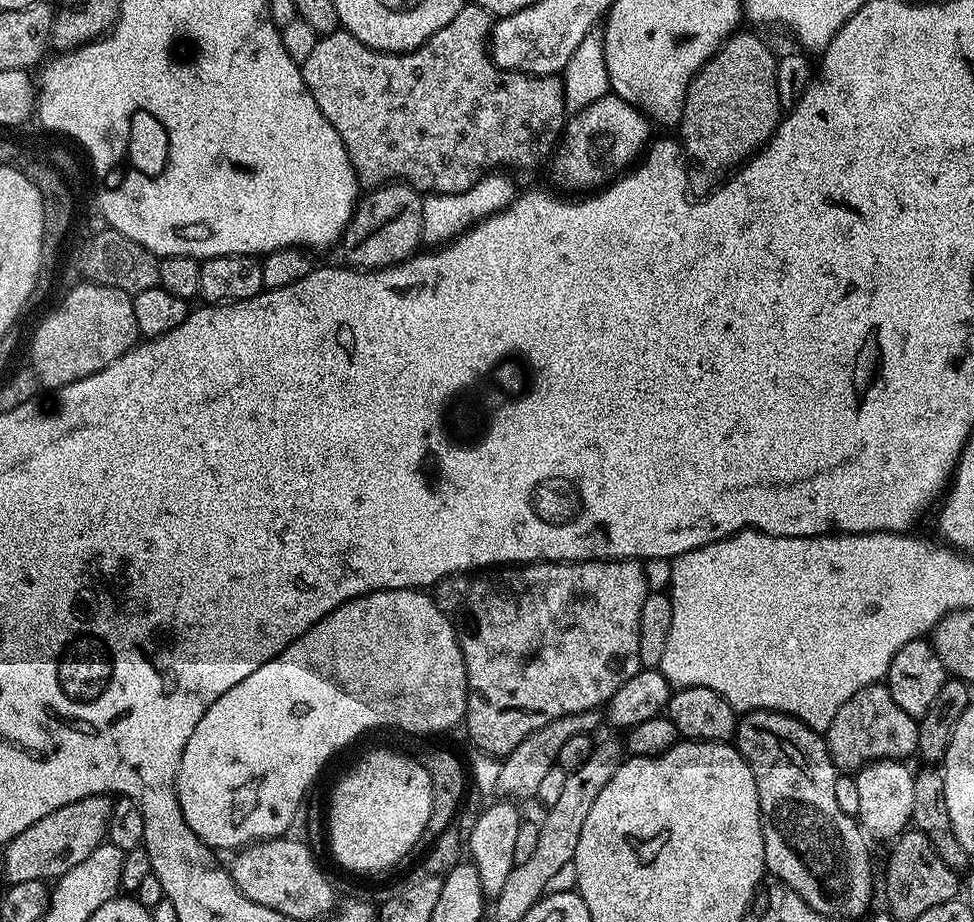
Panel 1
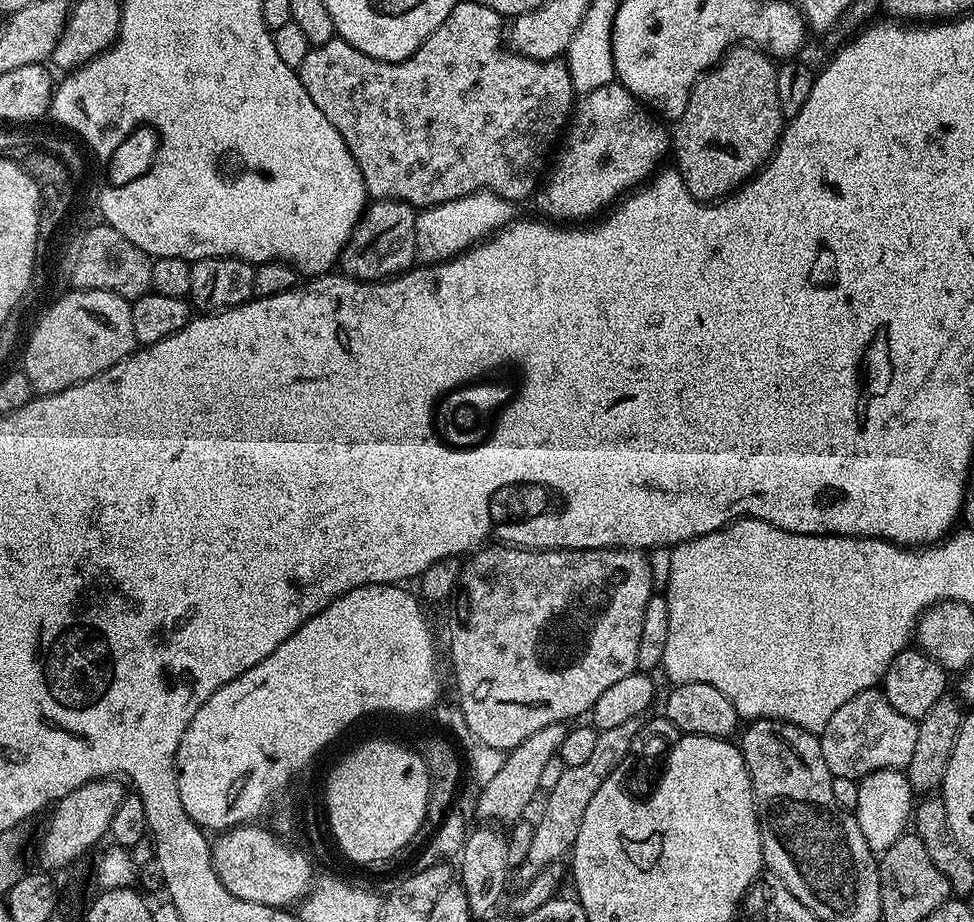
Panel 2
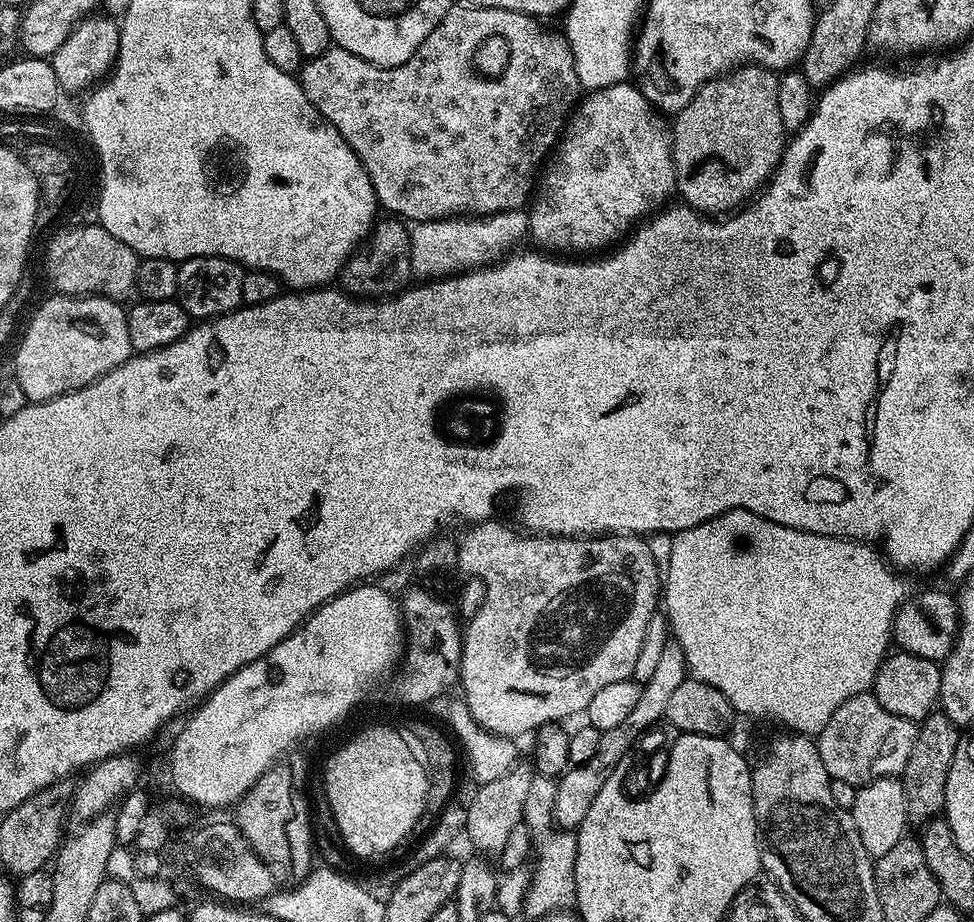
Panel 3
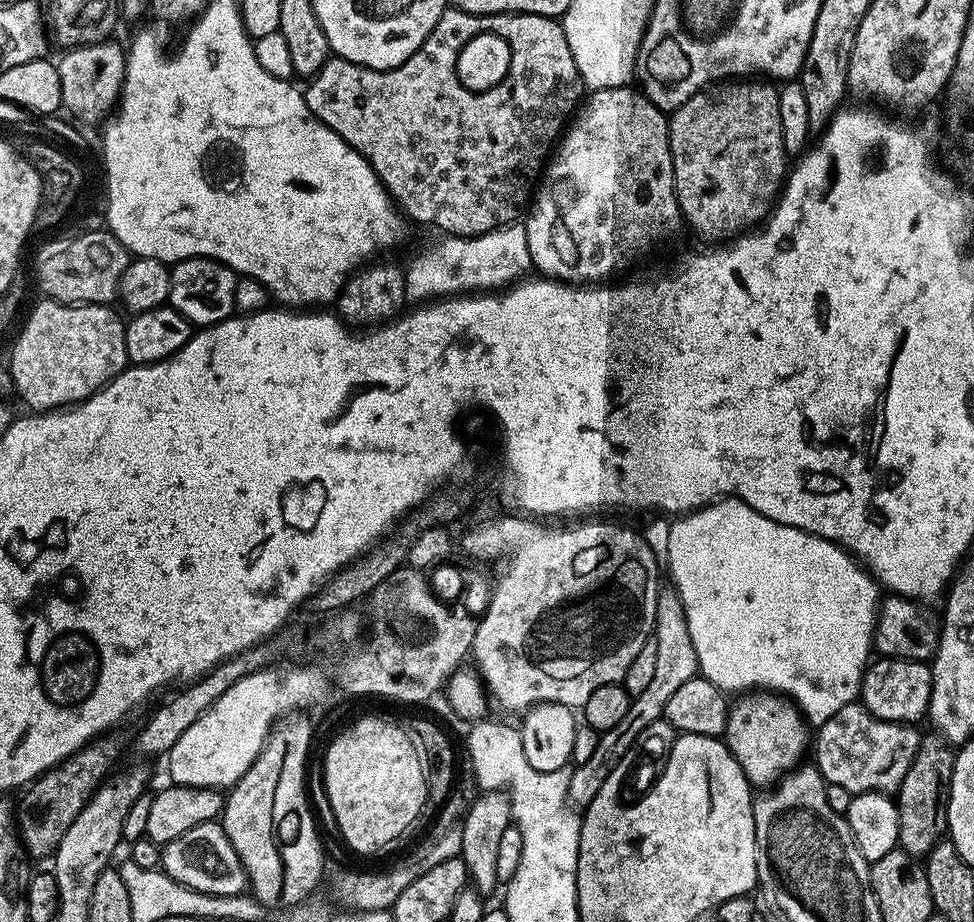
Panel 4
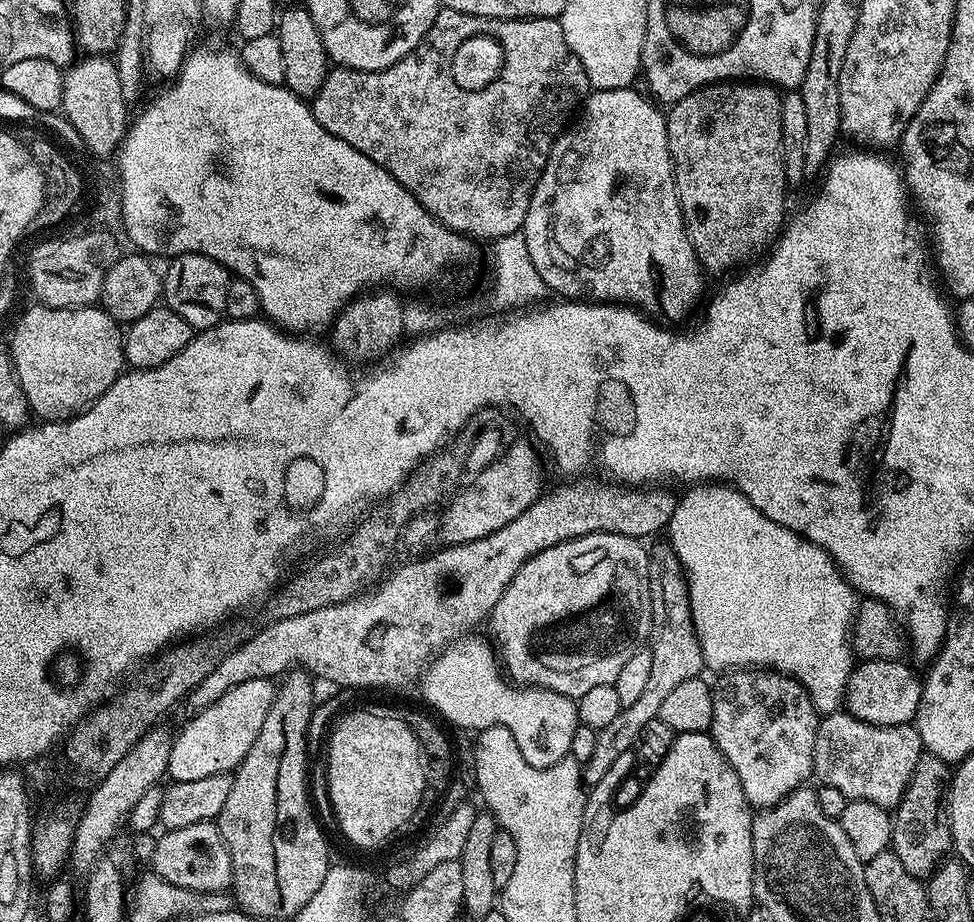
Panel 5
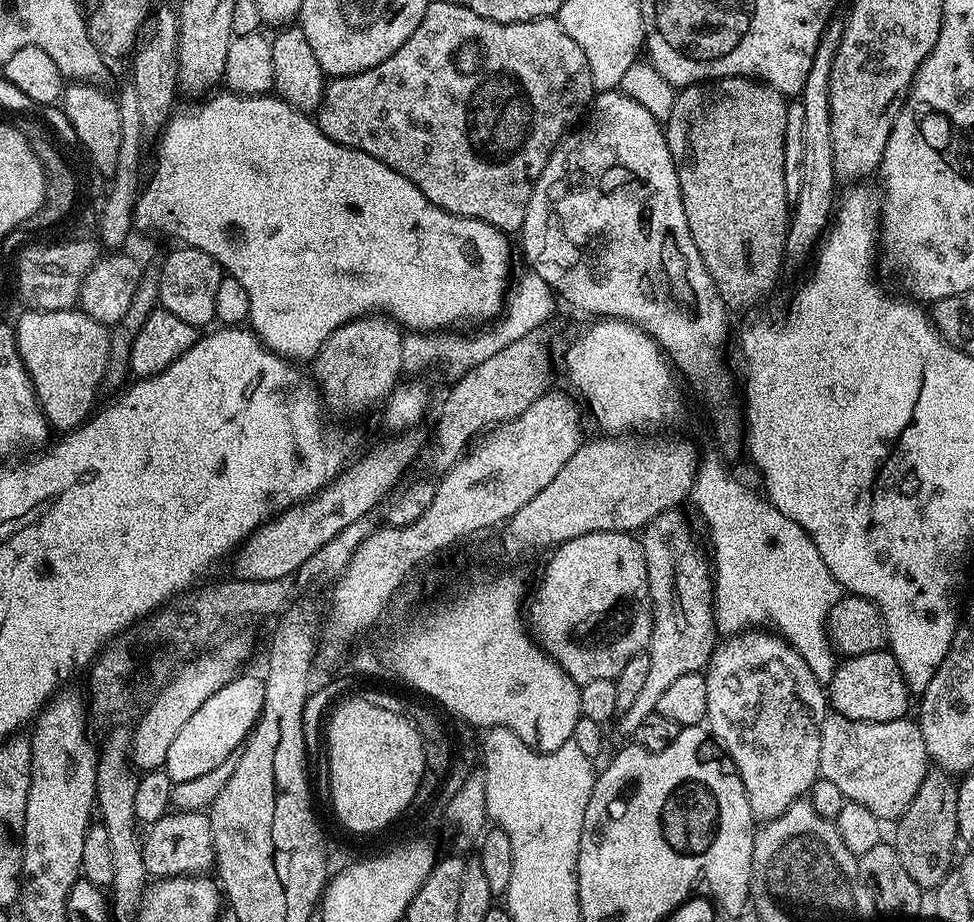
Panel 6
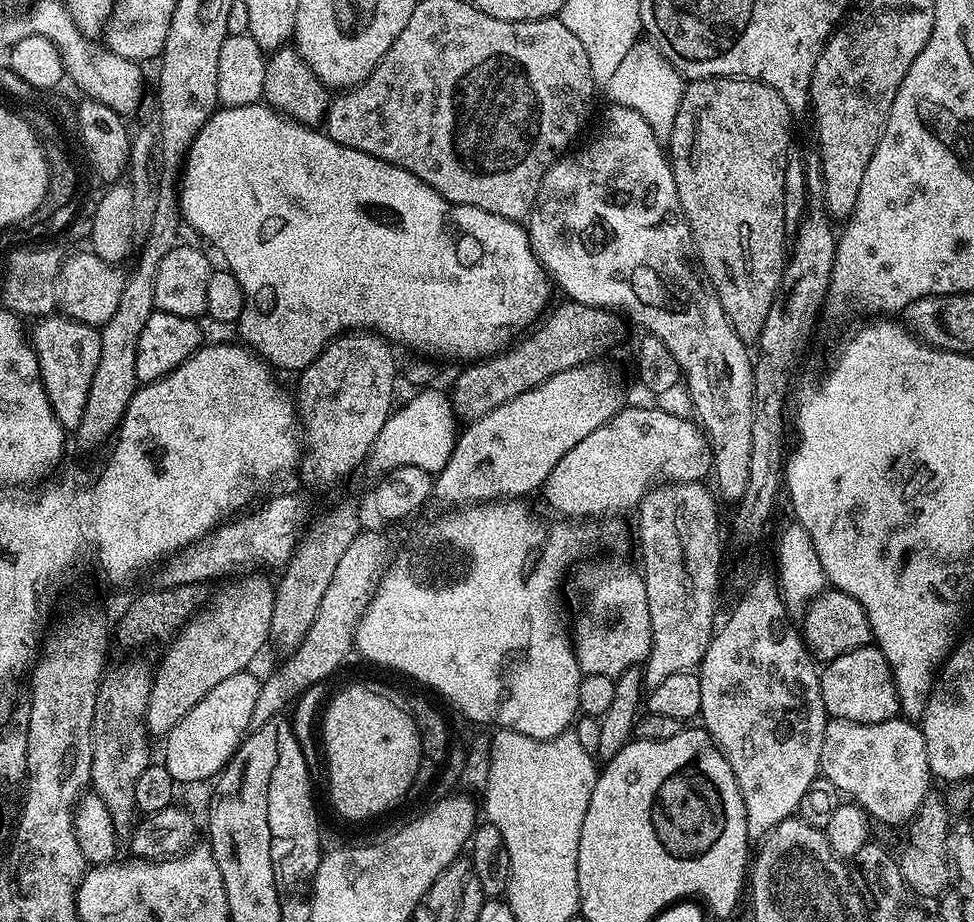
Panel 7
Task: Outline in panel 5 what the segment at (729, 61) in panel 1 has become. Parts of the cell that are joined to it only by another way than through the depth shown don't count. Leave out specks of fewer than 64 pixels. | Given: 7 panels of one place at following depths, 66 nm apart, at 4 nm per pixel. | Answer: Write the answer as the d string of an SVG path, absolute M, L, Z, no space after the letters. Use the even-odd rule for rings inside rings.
M717 82L705 84L703 88L695 88L689 96L676 101L675 104L667 109L668 145L672 155L672 169L676 175L676 193L680 199L680 208L684 212L684 226L688 229L688 236L692 240L697 258L699 258L701 265L709 273L711 273L710 271L724 272L727 268L737 267L736 269L739 269L741 266L755 261L757 257L767 253L770 246L776 243L776 238L780 235L786 223L784 195L790 191L790 185L786 178L786 170L784 169L780 97L781 93L773 85L763 82Z

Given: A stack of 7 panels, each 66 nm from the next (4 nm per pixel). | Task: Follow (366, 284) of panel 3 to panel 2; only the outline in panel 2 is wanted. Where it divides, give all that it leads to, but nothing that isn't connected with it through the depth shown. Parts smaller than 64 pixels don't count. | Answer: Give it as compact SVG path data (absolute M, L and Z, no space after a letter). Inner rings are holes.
M372 200L350 234L338 261L338 268L351 280L387 280L408 271L417 263L414 222L417 209L400 200Z

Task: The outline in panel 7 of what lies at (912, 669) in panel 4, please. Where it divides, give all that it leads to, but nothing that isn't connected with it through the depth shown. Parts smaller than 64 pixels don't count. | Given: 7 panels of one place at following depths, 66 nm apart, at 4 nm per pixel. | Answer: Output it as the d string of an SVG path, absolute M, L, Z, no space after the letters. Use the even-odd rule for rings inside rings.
M875 643L850 650L827 661L820 674L822 702L833 720L849 720L859 724L873 724L897 719L900 703L896 697L896 683L890 666Z

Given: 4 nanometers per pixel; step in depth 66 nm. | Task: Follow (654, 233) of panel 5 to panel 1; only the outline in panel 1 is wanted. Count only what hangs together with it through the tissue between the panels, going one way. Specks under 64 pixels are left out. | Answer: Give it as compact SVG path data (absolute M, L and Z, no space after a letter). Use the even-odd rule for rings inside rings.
M609 94L598 98L598 102L590 102L590 106L575 113L565 123L550 160L552 176L572 194L599 189L609 178L623 173L641 159L653 139L652 128L653 121L620 96Z

